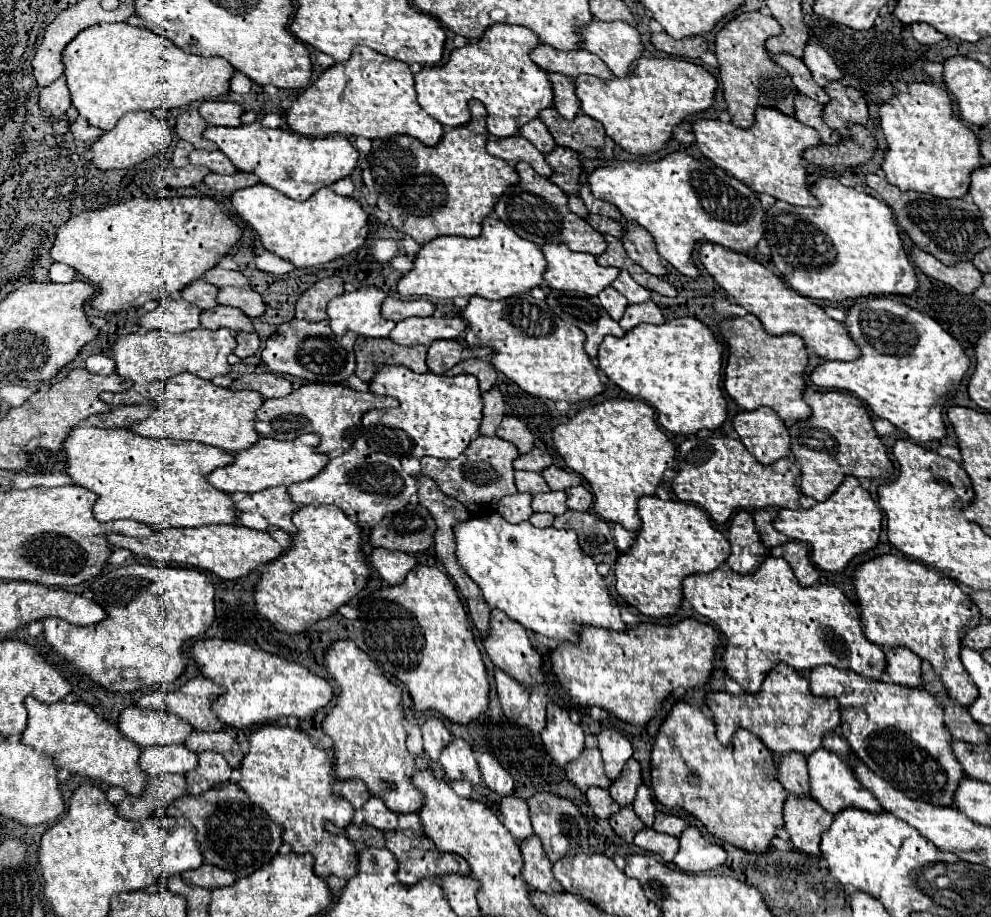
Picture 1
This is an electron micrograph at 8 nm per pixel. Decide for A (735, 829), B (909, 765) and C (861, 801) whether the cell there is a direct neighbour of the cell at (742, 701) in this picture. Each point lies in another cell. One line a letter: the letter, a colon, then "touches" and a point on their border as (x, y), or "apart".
A: touches (735, 732)
B: touches (827, 697)
C: touches (813, 751)

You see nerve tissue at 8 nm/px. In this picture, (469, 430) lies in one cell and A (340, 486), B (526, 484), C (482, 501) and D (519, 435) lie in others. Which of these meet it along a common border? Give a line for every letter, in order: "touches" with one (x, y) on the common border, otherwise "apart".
A: touches (384, 452)
B: apart
C: touches (450, 458)
D: apart

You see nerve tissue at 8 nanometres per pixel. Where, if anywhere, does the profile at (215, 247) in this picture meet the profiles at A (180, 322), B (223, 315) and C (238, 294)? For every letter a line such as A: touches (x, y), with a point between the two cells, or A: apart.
A: touches (168, 298)
B: apart
C: apart

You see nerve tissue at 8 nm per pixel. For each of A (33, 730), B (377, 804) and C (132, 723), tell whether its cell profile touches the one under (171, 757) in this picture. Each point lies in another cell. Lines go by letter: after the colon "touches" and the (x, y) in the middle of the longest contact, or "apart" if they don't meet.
A: touches (140, 767)
B: apart
C: touches (163, 744)

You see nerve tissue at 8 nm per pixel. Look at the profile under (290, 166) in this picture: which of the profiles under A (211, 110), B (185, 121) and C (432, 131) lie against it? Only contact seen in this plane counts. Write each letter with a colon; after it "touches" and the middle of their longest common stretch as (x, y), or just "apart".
A: touches (225, 126)
B: touches (208, 139)
C: touches (317, 136)

